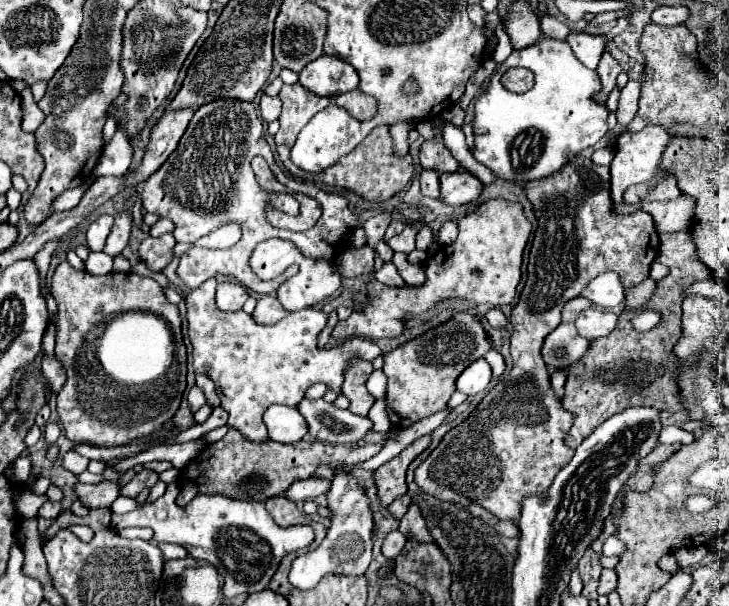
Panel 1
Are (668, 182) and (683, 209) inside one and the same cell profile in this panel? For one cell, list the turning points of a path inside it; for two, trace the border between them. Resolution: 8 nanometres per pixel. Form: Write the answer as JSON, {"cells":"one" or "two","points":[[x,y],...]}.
{"cells":"two","points":[[652,201],[669,202],[678,199],[682,194]]}

